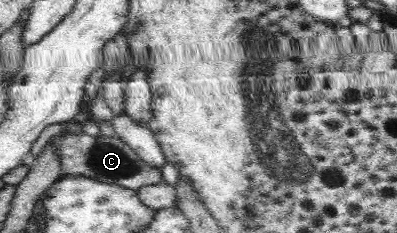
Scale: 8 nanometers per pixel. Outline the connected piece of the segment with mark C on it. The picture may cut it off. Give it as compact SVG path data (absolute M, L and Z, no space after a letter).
M68 132L55 136L56 148L61 161L61 174L85 175L105 182L139 192L145 186L164 182L162 167L149 165L121 140L114 137L73 136Z

